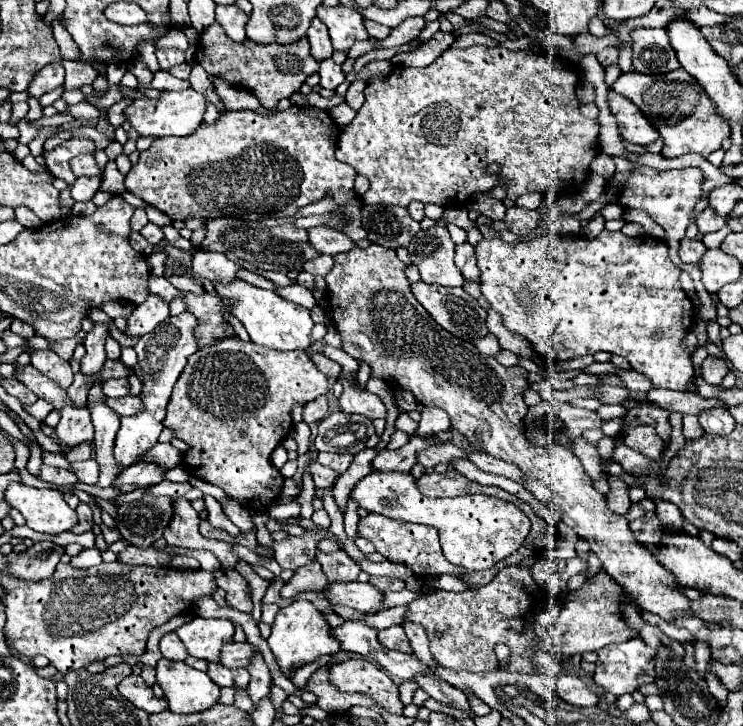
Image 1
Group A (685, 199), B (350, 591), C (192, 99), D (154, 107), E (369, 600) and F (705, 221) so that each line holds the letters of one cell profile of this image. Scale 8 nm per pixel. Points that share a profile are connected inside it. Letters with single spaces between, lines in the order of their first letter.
A
B E
C D
F

